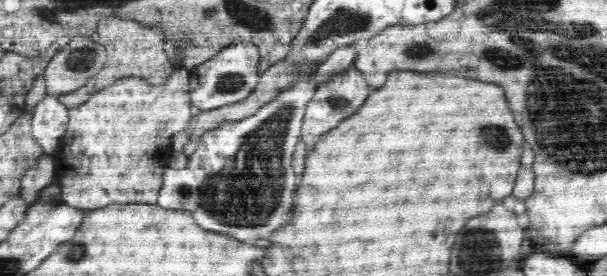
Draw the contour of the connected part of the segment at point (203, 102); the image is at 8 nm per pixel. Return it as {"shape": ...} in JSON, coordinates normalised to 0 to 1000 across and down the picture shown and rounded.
{"shape":[[[392,149],[366,174],[346,217],[334,221],[313,257],[315,377],[333,402],[344,402],[402,362],[428,297],[428,217],[427,174],[410,149]]]}

